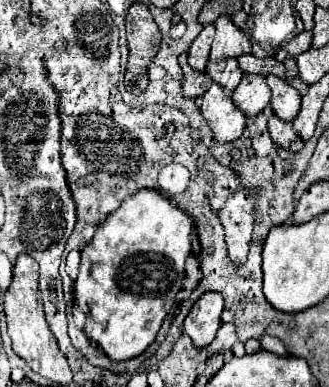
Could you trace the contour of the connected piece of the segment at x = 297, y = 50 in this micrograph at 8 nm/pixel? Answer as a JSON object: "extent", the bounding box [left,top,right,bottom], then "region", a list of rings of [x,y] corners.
{"extent":[276,31,312,63],"region":[[[302,31],[302,33],[296,35],[294,39],[290,39],[290,41],[286,43],[286,47],[282,47],[282,49],[276,53],[276,61],[282,63],[286,57],[304,53],[306,49],[310,49],[310,41],[312,41],[312,33],[310,33],[310,31]]]}

